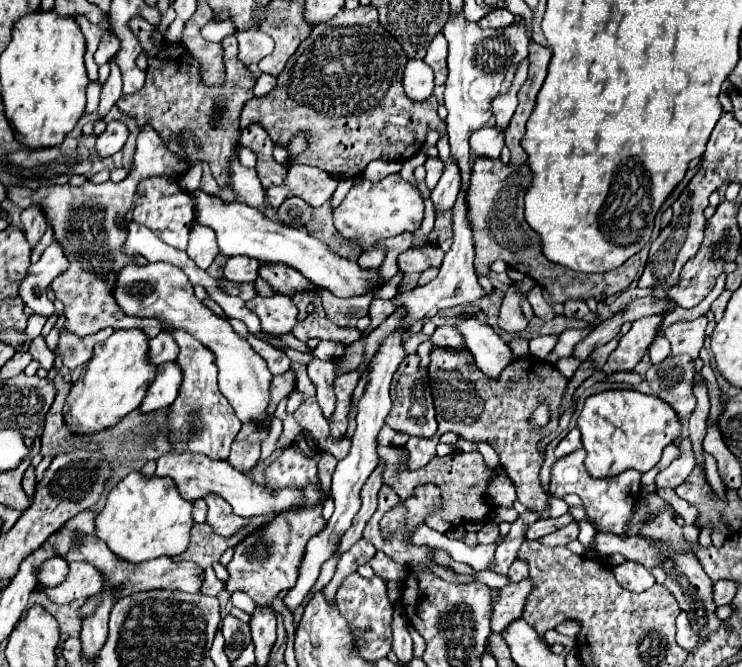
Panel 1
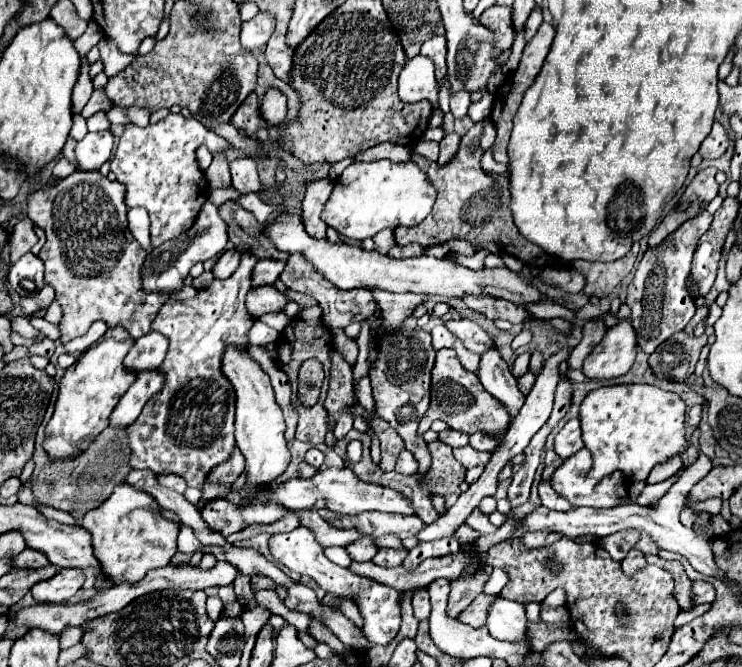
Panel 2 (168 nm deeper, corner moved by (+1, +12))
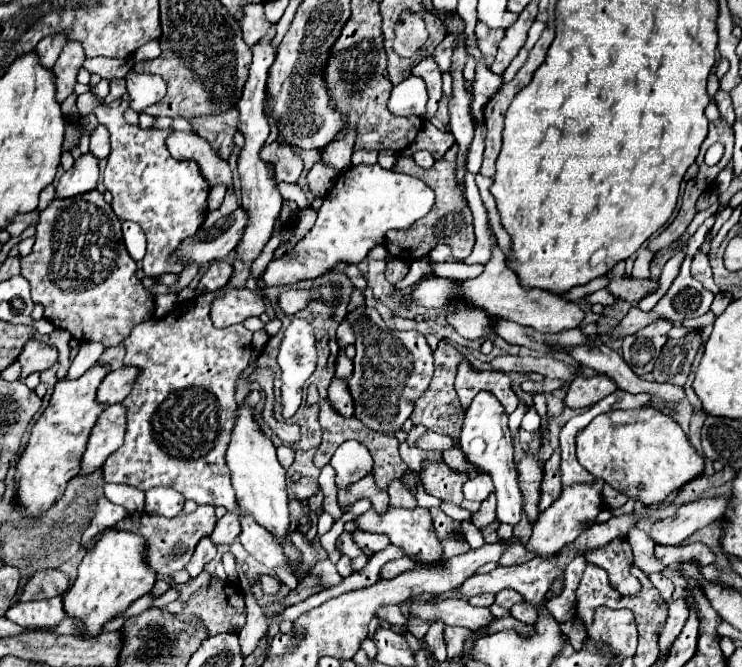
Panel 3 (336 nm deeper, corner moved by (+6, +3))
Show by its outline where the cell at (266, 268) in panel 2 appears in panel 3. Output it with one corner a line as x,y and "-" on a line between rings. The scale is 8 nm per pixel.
356,165
342,171
318,211
316,225
290,249
290,253
272,259
262,275
268,287
294,285
304,279
316,279
332,271
338,263
358,265
370,249
384,241
390,229
408,229
422,219
434,205
434,191
420,179
406,173
386,171
376,165

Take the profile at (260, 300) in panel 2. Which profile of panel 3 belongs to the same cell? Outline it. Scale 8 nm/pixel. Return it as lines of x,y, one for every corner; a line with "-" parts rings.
248,289
226,291
220,297
216,297
210,305
210,319
218,329
242,323
244,319
254,315
258,317
262,313
264,313
262,297

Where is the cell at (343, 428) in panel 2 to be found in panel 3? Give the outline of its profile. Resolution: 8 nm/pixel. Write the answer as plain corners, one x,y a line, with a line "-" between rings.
346,441
336,449
330,465
336,469
338,489
348,489
352,483
360,481
366,473
372,471
372,457
364,445

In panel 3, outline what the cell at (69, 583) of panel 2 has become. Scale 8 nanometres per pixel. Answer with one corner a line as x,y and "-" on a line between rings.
54,597
50,601
18,603
10,607
4,617
26,631
54,631
66,613
62,609
62,597

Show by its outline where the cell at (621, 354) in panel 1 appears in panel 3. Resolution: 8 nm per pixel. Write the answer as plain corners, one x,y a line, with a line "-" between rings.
596,375
592,379
576,377
568,387
564,405
568,409
584,409
584,407
598,403
600,399
604,399
606,395
610,395
614,391
616,391
616,385
606,375

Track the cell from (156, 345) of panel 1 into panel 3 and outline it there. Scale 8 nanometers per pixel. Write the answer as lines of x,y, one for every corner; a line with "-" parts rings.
128,369
110,371
98,387
96,401
104,403
104,405
120,403
122,397
126,397
126,393
130,391
130,377
134,377
134,369
130,369
130,371

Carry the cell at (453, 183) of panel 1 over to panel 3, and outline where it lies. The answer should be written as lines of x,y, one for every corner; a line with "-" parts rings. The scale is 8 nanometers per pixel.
424,121
422,131
414,139
414,145
410,145
406,151
402,151
402,155
412,155
416,151
430,151
432,157
438,159
438,157
442,157
442,153
446,153
446,149
452,147
452,143
454,143
452,133
440,131
430,121

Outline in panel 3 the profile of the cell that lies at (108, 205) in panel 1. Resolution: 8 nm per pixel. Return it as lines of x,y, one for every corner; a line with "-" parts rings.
96,189
70,201
52,201
40,211
36,243
26,257
20,257
20,267
20,275
30,283
32,301
44,307
44,317
78,341
118,345
134,325
154,315
154,297
136,277
136,263
122,241
120,219

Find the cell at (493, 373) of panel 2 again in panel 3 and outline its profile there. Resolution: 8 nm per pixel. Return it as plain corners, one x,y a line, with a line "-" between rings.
478,393
470,407
466,409
466,417
462,423
462,433
460,433
460,445
464,455
486,469
486,473
492,477
494,487
496,487
496,499
498,499
498,509
496,517
500,523
508,525
518,525
522,517
522,493
516,483
516,471
514,471
514,455
512,455
512,439
508,431
508,415
504,413
502,405
498,399
494,399
492,393

